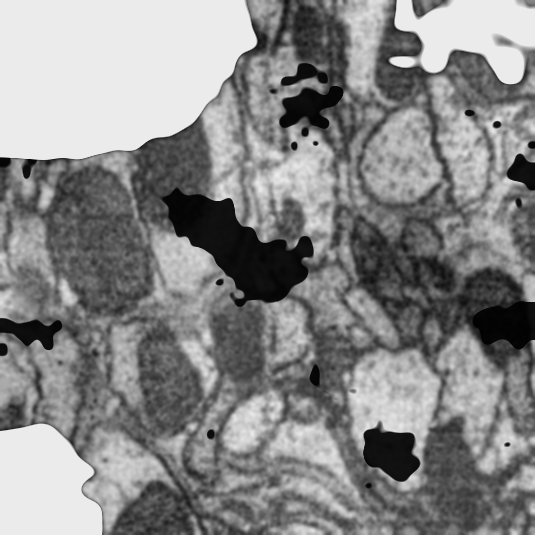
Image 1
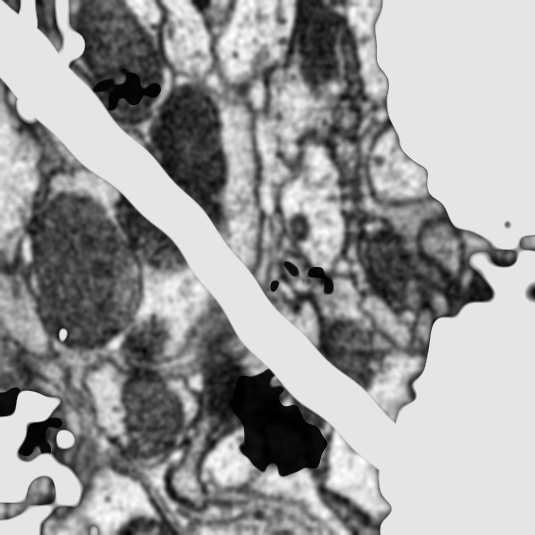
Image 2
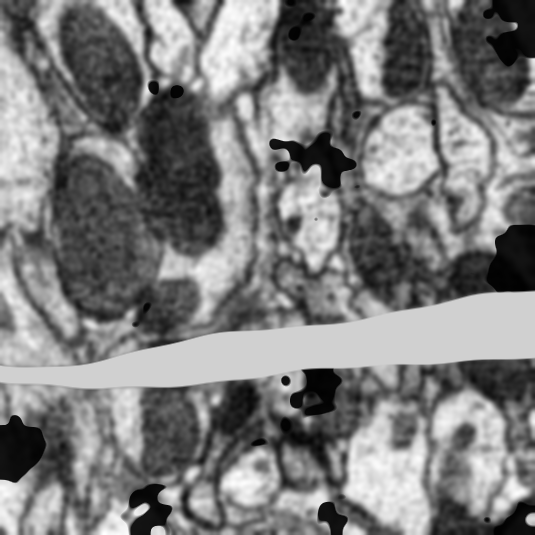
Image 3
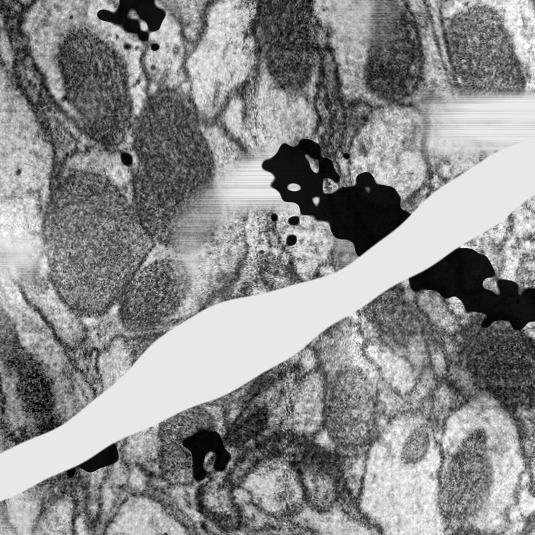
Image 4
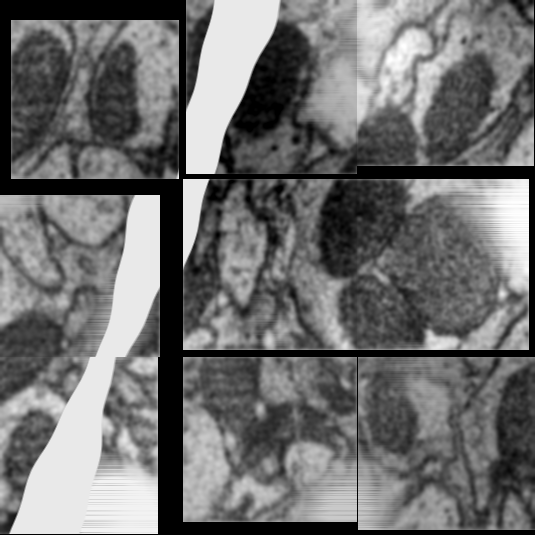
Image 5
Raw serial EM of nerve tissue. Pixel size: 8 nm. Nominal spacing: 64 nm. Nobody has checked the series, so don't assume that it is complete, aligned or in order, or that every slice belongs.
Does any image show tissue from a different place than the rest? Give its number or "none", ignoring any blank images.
none

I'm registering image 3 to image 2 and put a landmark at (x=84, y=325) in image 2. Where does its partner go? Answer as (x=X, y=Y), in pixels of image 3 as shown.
(x=106, y=291)

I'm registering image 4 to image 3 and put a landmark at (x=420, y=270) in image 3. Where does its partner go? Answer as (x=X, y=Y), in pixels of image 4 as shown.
(x=432, y=322)

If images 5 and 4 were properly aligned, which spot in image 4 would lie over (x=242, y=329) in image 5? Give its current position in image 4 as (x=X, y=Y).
(x=335, y=354)

